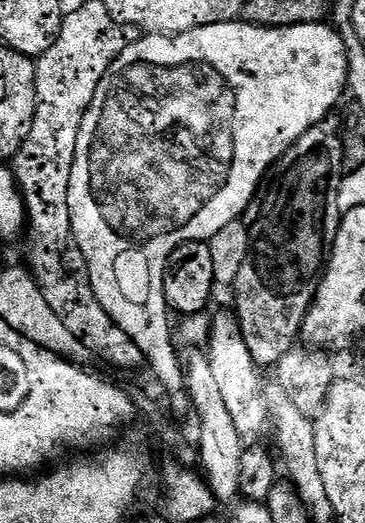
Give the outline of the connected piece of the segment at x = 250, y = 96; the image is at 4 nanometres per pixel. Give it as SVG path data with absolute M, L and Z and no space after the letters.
M232 22L232 23L229 23L229 24L214 24L214 25L213 25L213 26L201 26L201 27L200 27L200 28L194 28L194 29L193 29L193 30L189 30L189 31L188 31L188 32L178 32L178 34L176 34L176 35L175 35L175 36L165 36L165 35L162 35L162 34L147 34L147 35L144 35L144 36L143 36L143 37L142 37L142 38L140 38L140 39L138 39L138 40L136 40L136 41L135 41L135 43L134 43L134 44L130 44L130 46L129 46L129 47L127 47L127 49L125 49L125 50L124 50L124 52L123 52L123 53L121 53L121 55L119 55L119 57L117 57L117 59L116 59L116 60L114 60L114 61L113 61L113 62L112 62L112 63L111 63L111 65L110 65L110 66L109 66L109 70L108 70L108 71L107 71L107 73L106 73L106 74L105 74L105 75L103 75L103 77L102 77L102 78L101 78L101 82L100 82L100 83L99 83L99 85L98 85L98 86L97 86L97 94L93 94L93 102L92 102L92 103L91 103L91 105L90 105L90 106L89 106L89 110L88 110L88 111L87 111L87 113L86 113L86 114L85 114L85 118L84 118L84 119L83 119L83 121L82 121L82 122L81 122L81 134L77 134L77 154L76 154L76 155L75 155L75 161L74 161L74 162L73 162L73 170L72 170L72 171L71 171L71 177L70 177L70 178L69 178L69 214L70 214L70 215L71 215L71 225L72 225L72 226L73 226L73 234L74 234L74 235L75 235L75 241L77 241L77 243L79 243L79 249L80 249L80 250L81 250L81 251L83 251L83 256L84 256L84 258L86 258L86 259L87 259L87 269L88 269L88 270L89 270L89 278L90 278L90 279L91 279L91 285L92 285L92 286L93 286L93 294L94 294L94 295L95 295L95 297L96 297L96 298L97 298L97 302L101 302L101 306L102 306L102 307L103 307L103 309L104 309L104 310L105 310L105 314L109 314L109 318L113 318L113 322L117 322L117 326L121 326L121 330L125 330L125 334L129 334L129 338L133 338L133 342L137 342L137 350L141 350L141 354L142 354L142 355L143 355L143 359L144 359L144 361L145 361L145 364L146 364L146 367L148 367L148 366L149 366L149 367L151 367L151 372L152 372L152 374L153 374L153 375L155 375L155 380L156 380L156 382L157 382L157 383L159 383L159 384L160 384L160 386L161 386L161 387L163 387L163 388L164 388L164 390L165 390L165 391L167 391L167 392L171 392L171 404L172 404L172 406L173 406L173 407L175 407L175 408L176 408L176 410L177 410L177 411L179 411L179 412L183 412L183 411L185 411L185 410L186 410L186 411L188 411L188 408L189 408L189 397L188 397L188 395L187 395L187 393L186 393L186 391L184 391L184 388L185 388L185 368L184 368L184 365L183 365L183 364L182 364L182 363L181 363L181 352L180 352L180 356L179 356L179 352L178 352L178 350L179 350L179 351L180 351L180 349L179 349L179 348L178 348L178 347L177 347L177 339L176 339L176 333L175 333L175 332L174 332L174 331L173 331L173 324L172 324L172 328L171 328L171 320L170 320L170 318L171 318L171 319L172 319L172 317L171 317L171 316L170 316L170 315L169 315L169 309L168 309L168 307L167 307L167 299L166 299L166 298L165 298L165 290L164 290L164 289L163 289L163 275L164 275L164 274L165 274L165 270L166 270L166 269L167 269L167 259L169 259L169 257L171 257L171 255L172 255L172 254L173 254L173 250L177 250L177 246L181 246L181 245L182 245L182 244L183 244L183 243L185 243L185 242L186 242L186 241L187 241L187 240L201 240L201 241L204 241L204 242L207 242L207 241L210 241L210 239L211 239L211 237L213 237L213 236L215 236L215 235L216 235L216 234L217 234L217 230L221 230L221 226L229 226L229 222L233 222L233 221L234 221L234 220L237 220L237 219L240 219L240 217L242 217L242 216L243 216L243 215L244 215L244 214L243 214L243 213L242 213L242 212L243 212L243 211L245 211L245 210L246 210L246 208L247 208L247 207L249 207L249 206L250 206L250 204L251 204L251 199L253 199L253 198L254 198L254 196L255 196L255 191L257 191L257 190L258 190L258 188L259 188L259 183L261 183L261 182L262 182L262 180L263 180L263 175L265 175L265 174L266 174L266 172L267 172L267 171L269 171L269 172L268 172L268 173L270 173L270 172L271 172L271 171L272 171L272 169L274 169L274 168L275 168L275 167L276 167L276 165L278 165L278 162L279 162L279 159L281 159L281 158L282 158L282 157L283 157L283 156L284 156L284 154L285 154L285 153L287 153L287 152L288 152L288 150L290 150L290 148L291 148L291 145L293 145L293 144L295 144L295 143L296 143L296 142L297 142L297 138L301 138L301 134L305 134L305 130L309 130L309 129L310 129L310 128L312 128L312 127L313 127L313 126L317 126L317 122L321 122L321 121L322 121L322 120L326 120L326 119L328 119L328 117L330 117L330 116L331 116L331 115L332 115L332 113L334 113L334 112L331 112L331 111L333 111L333 110L334 110L334 108L335 108L335 107L337 107L337 106L338 106L338 104L339 104L339 99L341 99L341 98L342 98L342 96L345 96L345 93L346 93L346 92L347 92L347 47L346 47L346 46L345 46L345 42L344 42L344 41L343 41L343 36L342 36L342 35L340 35L340 33L338 33L338 34L337 34L337 33L335 33L335 32L334 32L334 30L335 30L335 31L336 31L336 29L335 29L335 28L334 28L334 27L332 27L332 25L331 25L331 24L330 24L330 23L327 23L327 22L324 22L324 23L321 23L321 24L298 24L298 25L297 25L297 26L289 26L289 27L288 27L288 28L258 28L258 27L257 27L257 26L253 26L253 25L252 25L252 24L245 24L245 23L242 23L242 22Z

